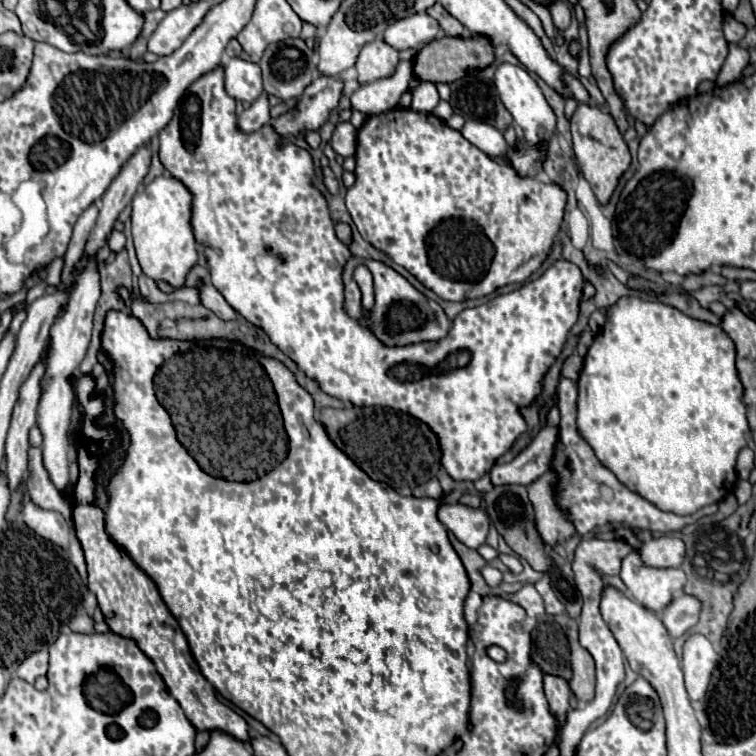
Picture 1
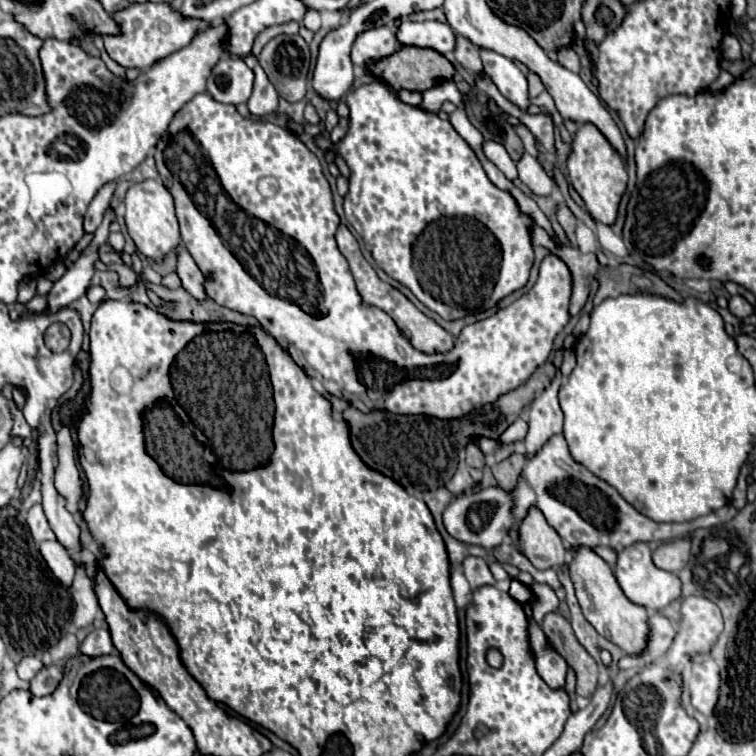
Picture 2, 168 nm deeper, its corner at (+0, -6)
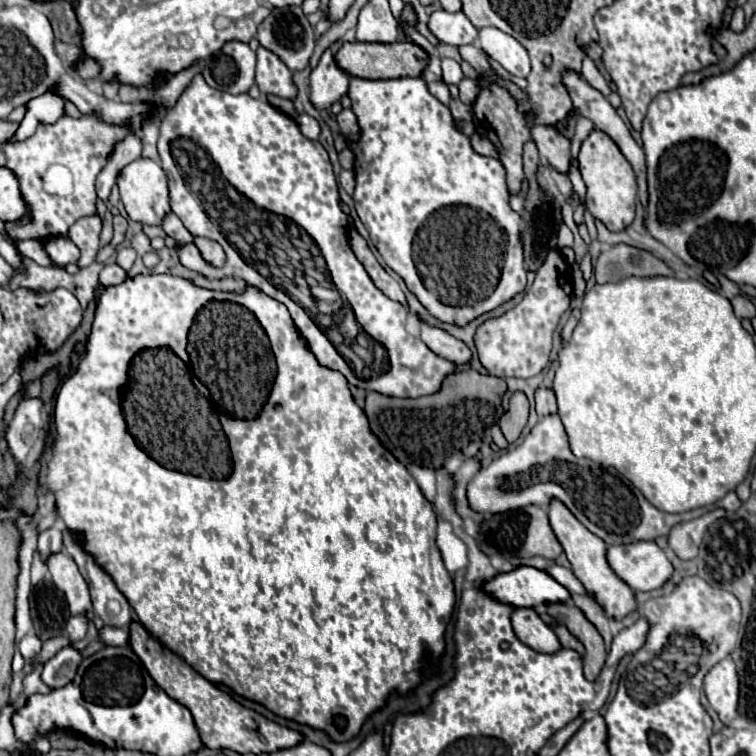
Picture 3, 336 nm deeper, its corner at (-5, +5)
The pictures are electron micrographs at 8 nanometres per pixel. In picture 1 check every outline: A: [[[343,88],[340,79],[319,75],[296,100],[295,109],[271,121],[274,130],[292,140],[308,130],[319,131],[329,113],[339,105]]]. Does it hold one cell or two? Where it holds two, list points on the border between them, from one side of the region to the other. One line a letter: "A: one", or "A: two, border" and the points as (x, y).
A: one

